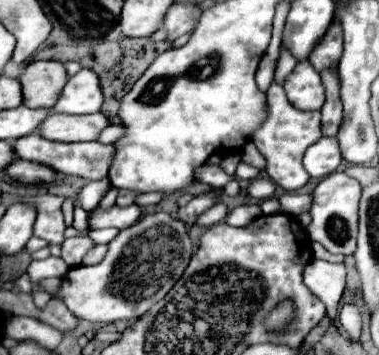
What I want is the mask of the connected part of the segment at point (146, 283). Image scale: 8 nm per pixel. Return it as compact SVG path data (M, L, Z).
M167 213L145 215L139 223L123 229L97 265L69 267L53 297L61 299L77 317L91 323L129 321L145 315L161 301L183 275L193 253L187 227Z

